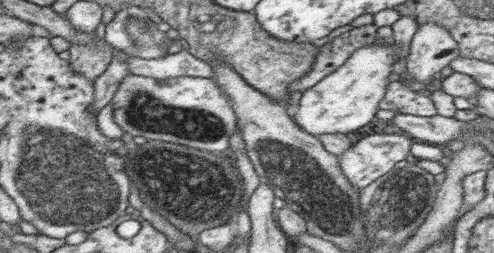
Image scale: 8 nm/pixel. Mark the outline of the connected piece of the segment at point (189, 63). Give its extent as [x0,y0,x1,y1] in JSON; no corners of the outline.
[128,51,213,80]

